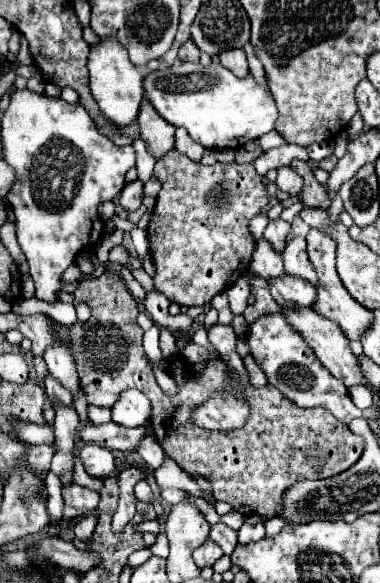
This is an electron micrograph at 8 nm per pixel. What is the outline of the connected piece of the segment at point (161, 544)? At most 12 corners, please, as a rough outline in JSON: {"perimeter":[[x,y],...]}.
{"perimeter":[[160,532],[150,546],[154,556],[168,556],[166,534]]}

